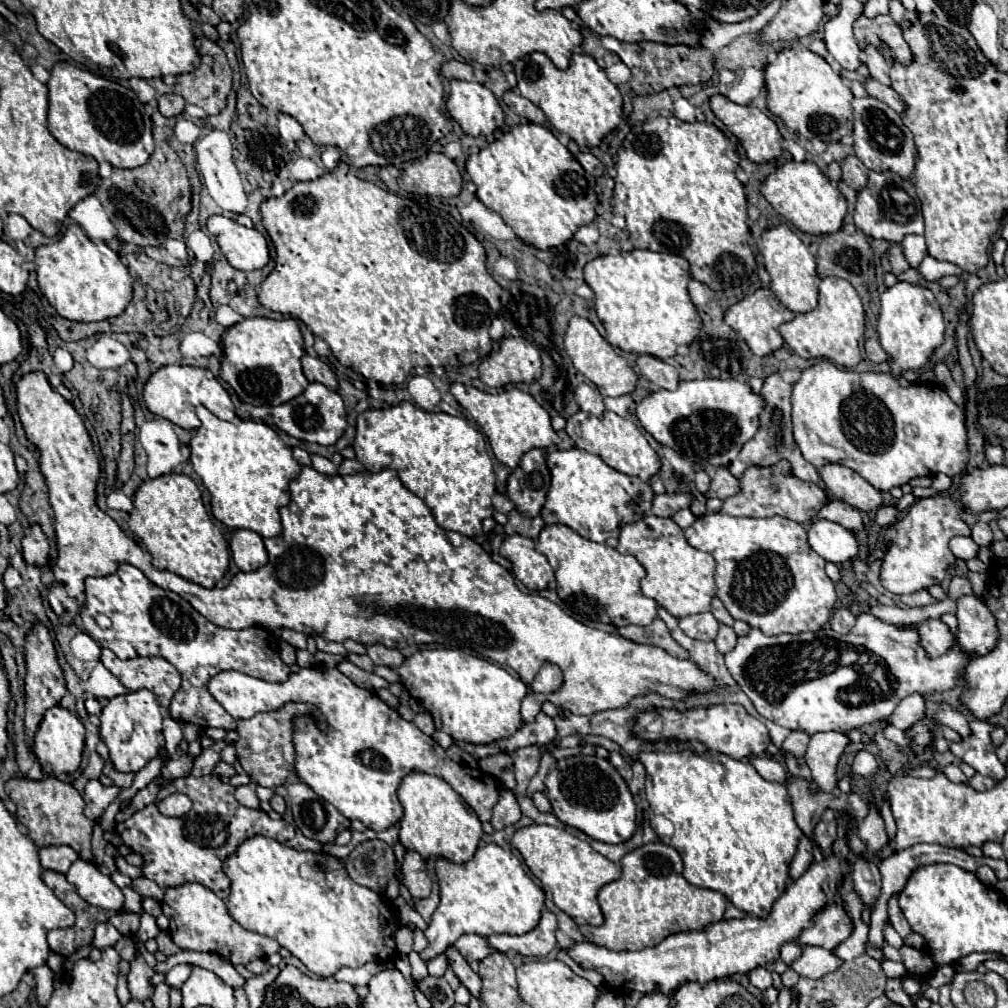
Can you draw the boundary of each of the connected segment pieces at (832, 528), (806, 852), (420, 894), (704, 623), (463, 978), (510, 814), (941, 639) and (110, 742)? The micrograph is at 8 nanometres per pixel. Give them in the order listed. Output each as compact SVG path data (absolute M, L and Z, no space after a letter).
M813 521L807 529L809 545L815 553L819 553L825 561L845 563L853 559L859 551L855 535L831 521Z
M801 837L799 839L799 847L797 847L797 855L791 861L791 865L789 865L789 877L791 877L791 881L799 879L809 869L811 863L813 863L813 847L811 847L811 841L807 837Z
M415 851L405 853L403 885L409 889L413 899L425 899L431 895L431 879L427 877L425 861Z
M699 613L699 615L679 619L679 629L691 639L713 641L717 637L719 623L711 613Z
M447 949L447 959L449 959L449 965L453 967L455 975L459 977L461 985L465 985L473 997L481 999L481 991L483 991L481 977L467 965L467 961L455 949Z
M501 789L501 799L493 807L493 817L491 817L493 829L495 831L505 829L505 827L517 823L519 819L521 819L521 811L519 811L519 803L517 803L515 795L509 789Z
M929 619L925 623L915 625L921 635L921 645L925 647L927 655L943 655L953 645L953 633L945 627L939 619Z
M139 689L139 691L109 699L109 703L105 705L101 713L99 733L109 747L109 755L117 771L137 773L159 753L159 749L165 745L161 721L163 721L161 707L155 701L153 691L149 689Z

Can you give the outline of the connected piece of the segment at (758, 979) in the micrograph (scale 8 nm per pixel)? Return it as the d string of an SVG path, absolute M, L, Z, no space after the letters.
M757 967L757 969L749 971L747 977L749 977L751 985L755 985L757 989L767 989L767 987L771 987L771 973L769 973L765 967Z

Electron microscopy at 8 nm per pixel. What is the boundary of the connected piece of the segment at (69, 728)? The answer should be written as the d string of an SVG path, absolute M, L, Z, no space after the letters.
M61 705L51 707L43 715L43 721L39 725L39 731L35 735L35 745L33 745L33 751L37 755L41 769L47 775L61 775L61 773L77 771L79 763L81 763L83 747L85 747L85 727L83 727L83 723L73 713L63 709Z

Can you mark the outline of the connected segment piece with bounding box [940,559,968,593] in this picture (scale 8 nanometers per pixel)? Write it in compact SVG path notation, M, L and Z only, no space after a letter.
M956 559L955 563L947 570L947 575L943 582L940 584L943 590L947 593L949 583L955 575L966 575L968 568L966 562L961 559Z

